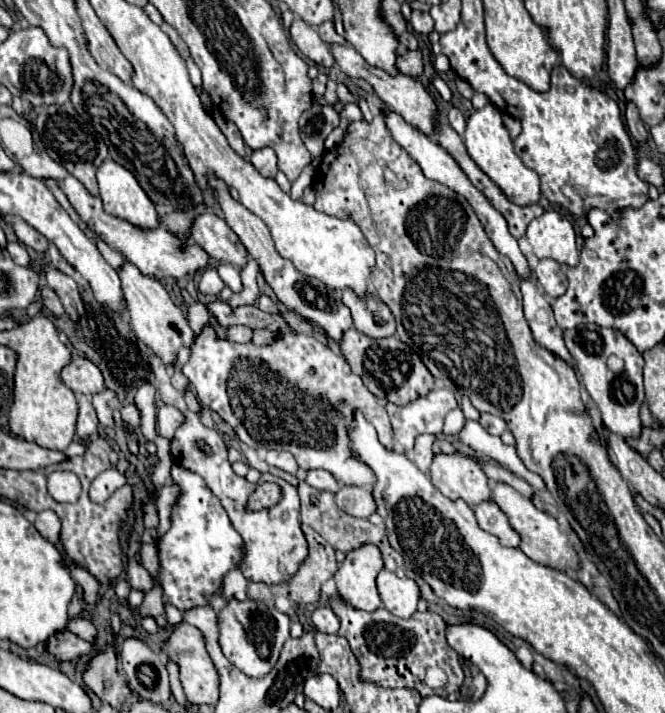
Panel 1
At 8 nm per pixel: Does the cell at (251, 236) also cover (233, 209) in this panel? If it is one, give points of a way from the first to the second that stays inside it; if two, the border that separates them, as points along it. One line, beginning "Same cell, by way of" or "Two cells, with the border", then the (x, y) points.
Same cell, by way of (250, 234), (247, 221)

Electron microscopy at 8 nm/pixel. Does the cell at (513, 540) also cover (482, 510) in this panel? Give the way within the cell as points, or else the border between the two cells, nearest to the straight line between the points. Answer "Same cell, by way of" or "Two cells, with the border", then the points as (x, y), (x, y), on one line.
Same cell, by way of (500, 521)

